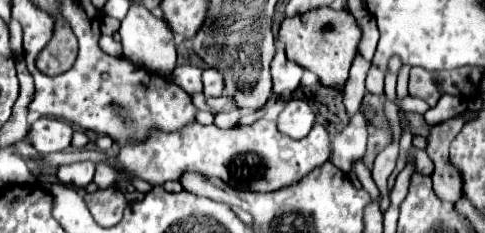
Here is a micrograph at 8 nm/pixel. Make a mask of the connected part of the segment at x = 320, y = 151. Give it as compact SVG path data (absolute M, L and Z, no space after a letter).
M259 119L253 125L239 125L231 129L191 123L175 133L155 131L143 145L127 149L123 147L117 155L117 163L123 167L99 163L95 171L95 183L105 189L115 183L129 181L129 177L137 177L153 185L163 185L165 181L181 181L187 171L193 171L205 177L219 177L221 181L239 191L267 193L299 181L311 169L327 163L329 157L329 135L323 125L313 125L307 137L295 141L281 135L277 123L267 119Z

